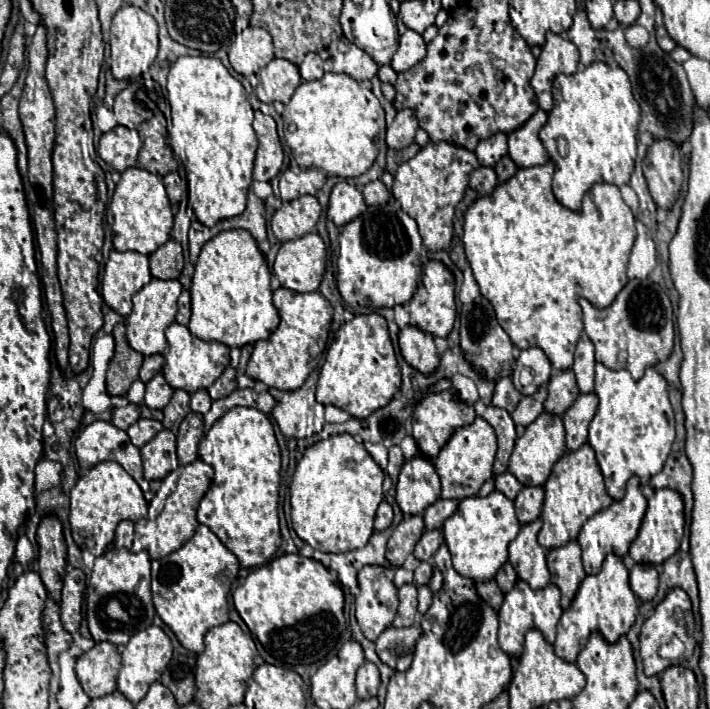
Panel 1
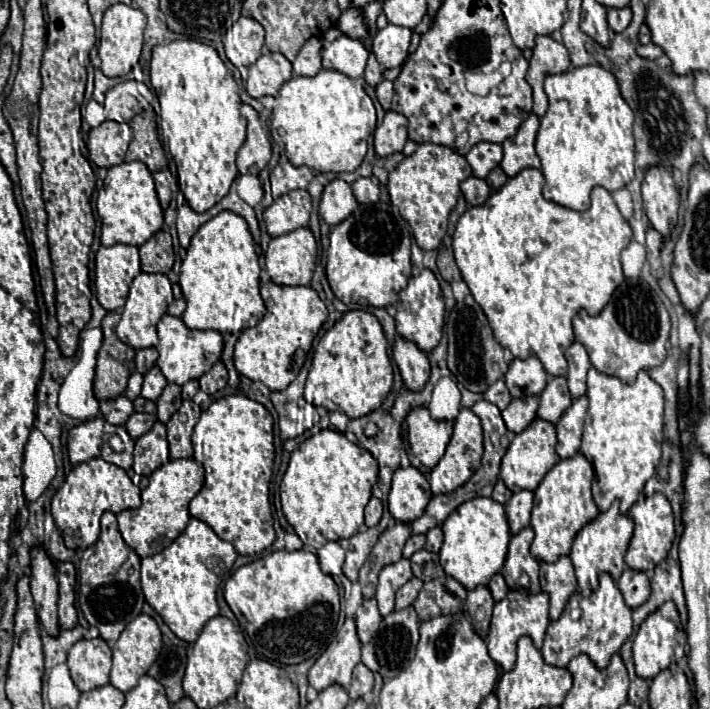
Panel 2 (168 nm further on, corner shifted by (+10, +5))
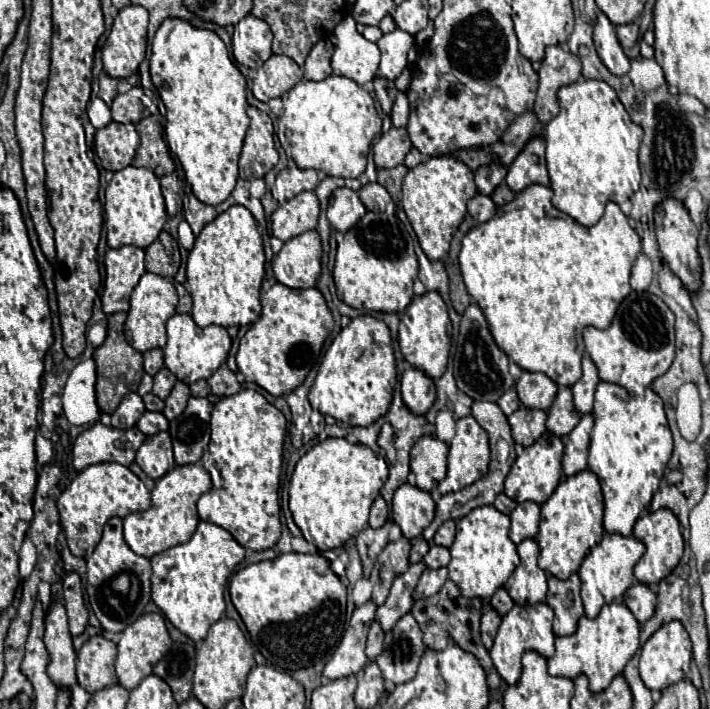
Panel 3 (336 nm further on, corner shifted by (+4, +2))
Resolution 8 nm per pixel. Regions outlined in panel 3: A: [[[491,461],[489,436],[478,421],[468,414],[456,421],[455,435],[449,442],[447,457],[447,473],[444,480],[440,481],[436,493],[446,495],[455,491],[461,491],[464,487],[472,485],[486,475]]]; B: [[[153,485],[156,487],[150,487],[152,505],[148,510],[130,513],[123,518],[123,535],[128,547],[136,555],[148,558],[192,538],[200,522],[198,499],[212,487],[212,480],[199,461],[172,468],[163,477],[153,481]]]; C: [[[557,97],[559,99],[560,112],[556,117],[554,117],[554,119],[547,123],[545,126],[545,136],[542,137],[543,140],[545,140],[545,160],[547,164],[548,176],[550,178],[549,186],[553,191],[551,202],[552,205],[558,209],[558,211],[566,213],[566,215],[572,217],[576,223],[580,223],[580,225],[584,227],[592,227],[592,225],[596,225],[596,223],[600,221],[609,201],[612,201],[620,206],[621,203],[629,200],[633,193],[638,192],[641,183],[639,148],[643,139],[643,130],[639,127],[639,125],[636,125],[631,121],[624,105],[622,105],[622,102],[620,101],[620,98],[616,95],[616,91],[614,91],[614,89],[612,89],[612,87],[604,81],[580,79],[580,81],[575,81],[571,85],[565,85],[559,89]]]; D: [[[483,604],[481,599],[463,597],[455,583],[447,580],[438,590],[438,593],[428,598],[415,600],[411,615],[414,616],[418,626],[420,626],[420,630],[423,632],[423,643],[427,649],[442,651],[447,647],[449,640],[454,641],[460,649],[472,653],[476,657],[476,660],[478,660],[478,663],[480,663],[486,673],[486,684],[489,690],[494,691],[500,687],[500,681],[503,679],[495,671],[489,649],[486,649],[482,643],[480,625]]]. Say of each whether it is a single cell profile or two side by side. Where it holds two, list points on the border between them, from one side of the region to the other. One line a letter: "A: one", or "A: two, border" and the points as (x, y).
A: one
B: one
C: one
D: one

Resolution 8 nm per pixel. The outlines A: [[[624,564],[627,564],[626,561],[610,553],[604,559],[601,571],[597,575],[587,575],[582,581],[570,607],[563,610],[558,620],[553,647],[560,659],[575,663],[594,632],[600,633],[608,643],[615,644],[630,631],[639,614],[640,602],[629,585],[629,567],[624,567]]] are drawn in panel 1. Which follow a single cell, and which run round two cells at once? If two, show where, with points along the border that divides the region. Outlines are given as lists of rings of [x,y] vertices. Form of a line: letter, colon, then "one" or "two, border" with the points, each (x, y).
A: one

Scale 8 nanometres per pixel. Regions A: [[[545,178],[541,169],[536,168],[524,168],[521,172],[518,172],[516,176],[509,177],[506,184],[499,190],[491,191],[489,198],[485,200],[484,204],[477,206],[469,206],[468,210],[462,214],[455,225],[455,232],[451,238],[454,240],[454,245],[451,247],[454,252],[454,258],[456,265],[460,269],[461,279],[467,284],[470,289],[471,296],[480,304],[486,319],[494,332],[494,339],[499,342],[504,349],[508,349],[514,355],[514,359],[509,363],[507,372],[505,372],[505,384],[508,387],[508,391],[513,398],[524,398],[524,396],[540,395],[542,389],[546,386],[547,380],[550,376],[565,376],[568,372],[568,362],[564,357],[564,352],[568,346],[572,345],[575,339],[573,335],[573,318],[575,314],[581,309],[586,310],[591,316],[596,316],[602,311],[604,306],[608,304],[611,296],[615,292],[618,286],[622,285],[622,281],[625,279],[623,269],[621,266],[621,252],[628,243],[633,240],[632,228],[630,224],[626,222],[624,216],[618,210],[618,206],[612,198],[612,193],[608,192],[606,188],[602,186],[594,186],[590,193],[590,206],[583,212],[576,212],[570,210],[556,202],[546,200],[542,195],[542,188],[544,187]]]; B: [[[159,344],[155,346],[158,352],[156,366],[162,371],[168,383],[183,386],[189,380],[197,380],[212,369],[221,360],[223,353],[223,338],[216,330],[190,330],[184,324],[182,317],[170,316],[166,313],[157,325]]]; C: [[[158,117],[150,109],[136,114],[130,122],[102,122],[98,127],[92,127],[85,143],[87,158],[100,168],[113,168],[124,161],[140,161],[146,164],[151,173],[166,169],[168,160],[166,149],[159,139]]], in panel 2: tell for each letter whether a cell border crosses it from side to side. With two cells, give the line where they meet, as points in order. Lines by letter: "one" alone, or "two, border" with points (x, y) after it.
A: two, border (514, 357), (533, 355), (550, 375)
B: one
C: two, border (127, 122), (131, 129), (131, 140), (125, 151), (125, 160)

